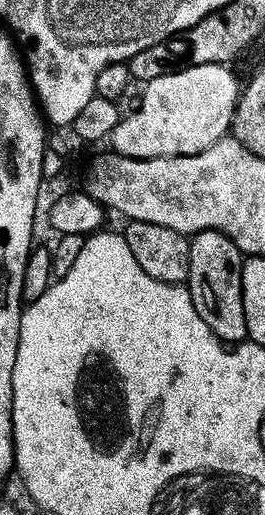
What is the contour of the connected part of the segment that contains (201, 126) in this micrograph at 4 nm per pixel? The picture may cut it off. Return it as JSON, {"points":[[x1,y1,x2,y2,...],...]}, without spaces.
{"points":[[194,65,173,74,158,76,143,87,140,107,133,114,125,113,110,135,111,149,127,158,172,158,176,154,197,154,225,137,239,98,240,83,227,65]]}

